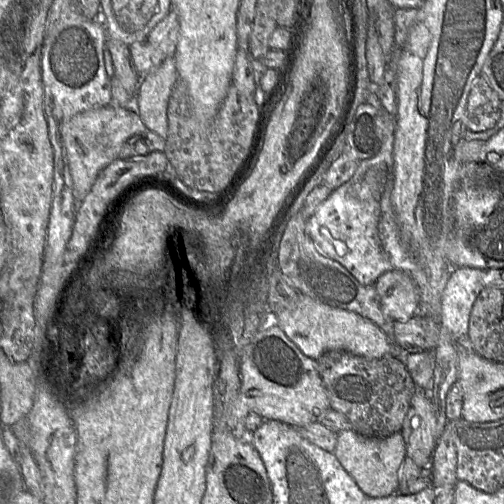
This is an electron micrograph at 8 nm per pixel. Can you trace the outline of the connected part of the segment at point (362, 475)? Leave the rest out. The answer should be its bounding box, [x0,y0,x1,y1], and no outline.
[334,430,406,498]

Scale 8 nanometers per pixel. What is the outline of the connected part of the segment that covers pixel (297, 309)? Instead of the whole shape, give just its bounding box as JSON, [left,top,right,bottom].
[275,292,408,365]

